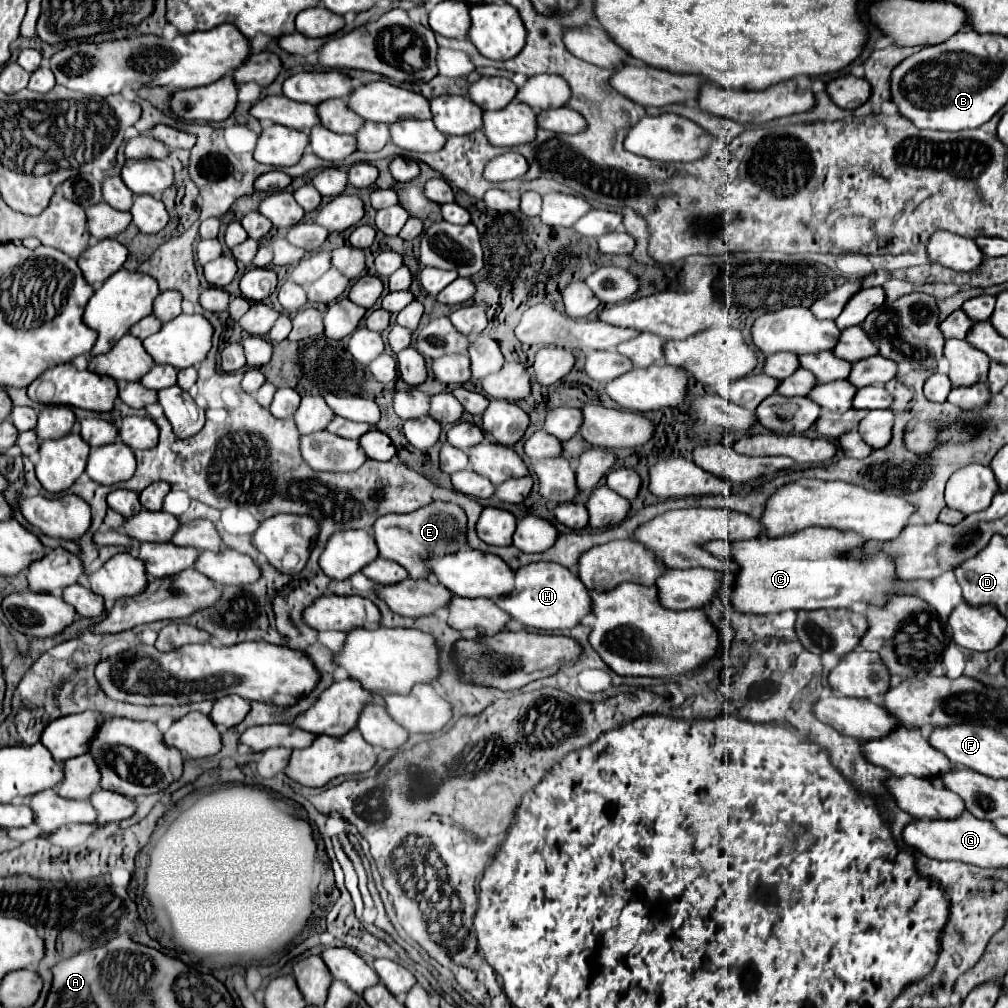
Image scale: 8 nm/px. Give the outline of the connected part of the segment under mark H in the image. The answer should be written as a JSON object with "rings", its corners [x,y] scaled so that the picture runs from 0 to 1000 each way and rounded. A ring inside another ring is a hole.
{"rings":[[[531,558],[517,562],[511,567],[511,583],[505,591],[491,593],[491,599],[507,611],[507,615],[533,625],[561,625],[568,623],[576,611],[586,607],[584,585],[572,571],[551,558]]]}

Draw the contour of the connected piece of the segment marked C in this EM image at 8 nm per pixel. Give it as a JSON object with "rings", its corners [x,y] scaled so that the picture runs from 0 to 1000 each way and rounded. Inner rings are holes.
{"rings":[[[801,524],[797,528],[791,528],[787,532],[777,532],[771,536],[759,536],[759,534],[747,534],[747,536],[733,536],[733,538],[717,538],[707,536],[697,540],[697,546],[703,550],[725,556],[733,562],[733,565],[727,569],[727,579],[723,583],[715,585],[715,593],[723,595],[727,605],[731,607],[745,607],[745,609],[771,609],[779,605],[811,605],[811,603],[846,603],[848,599],[878,599],[880,591],[886,587],[896,587],[890,583],[888,575],[888,563],[886,554],[878,550],[870,550],[866,556],[850,558],[836,554],[836,548],[842,548],[844,544],[856,540],[858,534],[848,532],[846,528],[830,528],[826,524]]]}

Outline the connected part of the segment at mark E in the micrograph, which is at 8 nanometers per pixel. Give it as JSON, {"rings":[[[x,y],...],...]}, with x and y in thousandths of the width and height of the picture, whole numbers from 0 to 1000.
{"rings":[[[430,498],[408,510],[376,512],[370,520],[370,534],[378,554],[398,560],[408,573],[426,573],[428,577],[432,577],[430,571],[426,571],[426,565],[422,563],[422,560],[414,560],[412,550],[436,552],[441,548],[453,548],[461,540],[461,526],[463,526],[463,514],[461,514],[461,508],[457,508],[457,504],[453,504],[451,500]]]}

